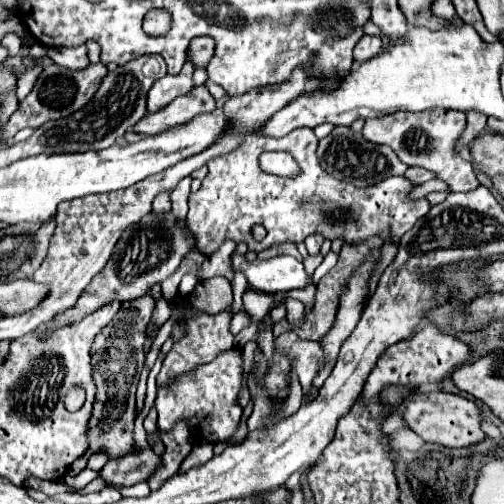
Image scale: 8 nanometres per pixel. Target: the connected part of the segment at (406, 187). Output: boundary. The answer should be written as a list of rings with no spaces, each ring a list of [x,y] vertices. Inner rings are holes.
[[[305,127],[291,131],[289,135],[285,135],[281,139],[263,137],[263,135],[247,135],[235,151],[210,160],[207,163],[207,177],[203,179],[201,189],[197,193],[191,193],[191,197],[189,197],[189,203],[191,203],[189,205],[189,229],[197,237],[197,249],[201,249],[205,255],[209,255],[225,239],[233,239],[235,243],[245,241],[251,251],[263,251],[271,245],[281,245],[285,241],[301,243],[311,233],[321,233],[325,239],[331,239],[331,241],[337,237],[343,237],[345,243],[359,243],[371,235],[379,235],[383,239],[389,237],[393,241],[399,241],[401,235],[405,231],[409,231],[409,227],[429,211],[427,199],[421,199],[417,203],[407,199],[413,185],[405,177],[389,177],[381,183],[375,183],[373,187],[355,187],[351,183],[345,183],[345,181],[331,177],[319,165],[319,161],[315,157],[315,141],[309,141],[309,139],[315,139],[315,133],[313,133],[313,129],[305,129]],[[263,151],[289,151],[289,153],[293,153],[295,161],[301,167],[301,175],[295,179],[283,179],[283,177],[263,173],[259,169],[259,155]],[[253,225],[265,227],[267,235],[263,241],[253,239],[253,235],[251,235]]]

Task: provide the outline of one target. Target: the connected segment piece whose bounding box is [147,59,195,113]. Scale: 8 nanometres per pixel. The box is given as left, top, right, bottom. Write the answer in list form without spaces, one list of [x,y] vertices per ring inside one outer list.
[[[187,59],[187,63],[183,65],[183,69],[177,75],[165,75],[161,79],[157,79],[157,83],[151,87],[149,95],[147,95],[147,111],[159,111],[161,107],[165,107],[165,103],[171,103],[175,97],[189,93],[195,85],[193,85],[193,63]]]

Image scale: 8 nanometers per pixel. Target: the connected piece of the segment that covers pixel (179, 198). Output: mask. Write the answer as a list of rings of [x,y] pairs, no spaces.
[[[191,176],[185,177],[179,185],[177,185],[177,189],[173,189],[171,191],[171,205],[173,205],[173,215],[181,221],[181,219],[185,219],[185,215],[187,215],[187,197],[189,197],[189,185],[191,185],[193,178]]]

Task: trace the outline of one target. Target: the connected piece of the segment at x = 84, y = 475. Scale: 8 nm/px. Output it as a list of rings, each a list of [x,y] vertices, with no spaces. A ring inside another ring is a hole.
[[[86,468],[75,477],[71,477],[71,475],[66,474],[65,477],[63,476],[61,478],[61,482],[73,488],[82,489],[97,477],[98,472]]]

